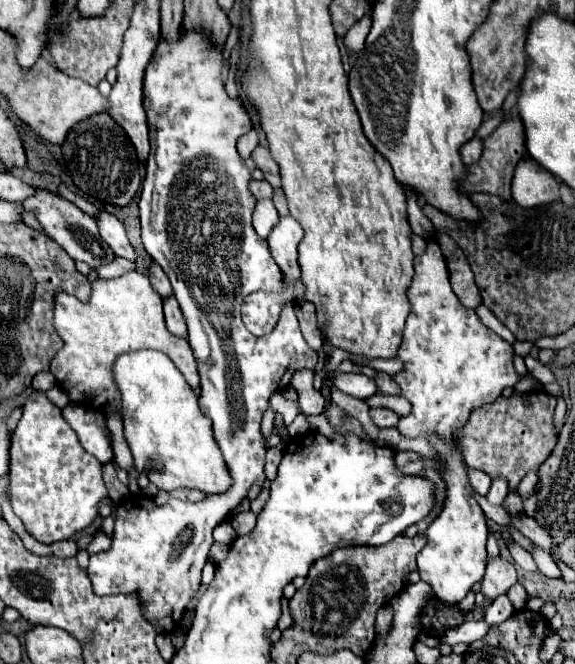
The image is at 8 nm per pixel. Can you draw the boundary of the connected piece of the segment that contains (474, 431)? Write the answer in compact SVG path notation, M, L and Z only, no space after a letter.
M530 391L510 399L500 397L494 403L474 409L464 431L458 435L468 467L484 471L490 479L504 477L508 481L508 489L516 491L522 477L536 471L556 447L554 407L556 397L544 391Z

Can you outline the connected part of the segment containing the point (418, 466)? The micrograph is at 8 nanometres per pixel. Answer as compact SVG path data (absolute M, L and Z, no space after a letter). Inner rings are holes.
M398 451L394 465L404 475L420 475L422 473L422 459L414 451Z

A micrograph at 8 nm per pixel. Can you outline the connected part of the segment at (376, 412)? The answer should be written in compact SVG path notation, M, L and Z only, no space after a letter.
M370 409L370 419L374 421L376 427L384 429L384 427L394 427L396 425L396 419L400 419L394 411L390 409Z

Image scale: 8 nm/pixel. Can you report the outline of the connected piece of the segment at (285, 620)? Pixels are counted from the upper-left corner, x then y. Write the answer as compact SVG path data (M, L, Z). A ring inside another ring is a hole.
M285 597L281 600L282 604L282 613L280 617L280 621L278 621L278 629L280 631L284 631L284 629L288 629L290 625L292 625L292 615L290 615L289 606L288 606L288 599Z

